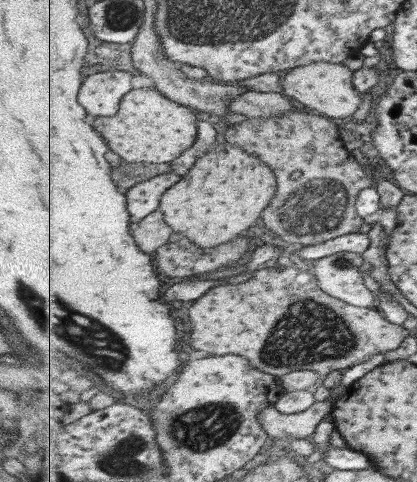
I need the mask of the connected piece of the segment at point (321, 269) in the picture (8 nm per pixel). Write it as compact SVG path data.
M339 252L316 261L315 276L327 294L355 306L374 308L380 299L367 288L362 273L364 264L361 254Z

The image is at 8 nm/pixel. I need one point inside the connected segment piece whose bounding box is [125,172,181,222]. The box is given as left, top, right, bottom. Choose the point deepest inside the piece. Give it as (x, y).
(144, 197)

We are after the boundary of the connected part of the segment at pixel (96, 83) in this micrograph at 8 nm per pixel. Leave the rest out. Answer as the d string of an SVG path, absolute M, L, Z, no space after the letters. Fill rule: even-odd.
M102 69L84 80L78 101L96 117L115 116L125 94L133 90L133 74L115 69Z

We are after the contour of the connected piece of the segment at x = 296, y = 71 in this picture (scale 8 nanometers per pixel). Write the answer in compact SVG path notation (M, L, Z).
M314 62L291 69L282 76L282 89L291 99L321 112L331 120L352 116L363 102L363 92L353 88L353 71L341 63Z

